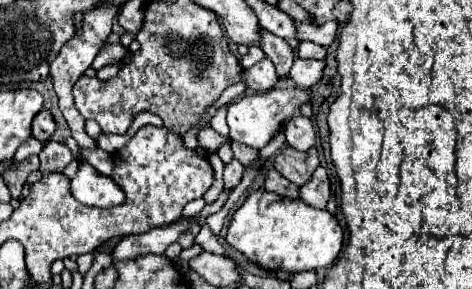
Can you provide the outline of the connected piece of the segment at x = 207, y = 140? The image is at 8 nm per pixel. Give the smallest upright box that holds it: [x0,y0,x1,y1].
[200,126,231,152]

